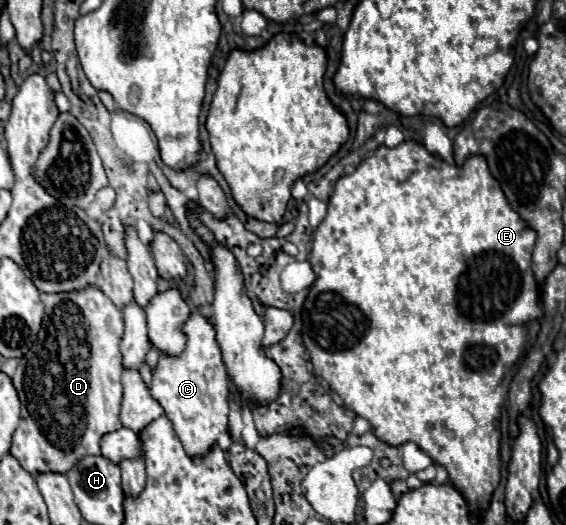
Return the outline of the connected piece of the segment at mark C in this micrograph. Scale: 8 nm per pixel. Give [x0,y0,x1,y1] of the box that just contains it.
[150,308,228,456]

